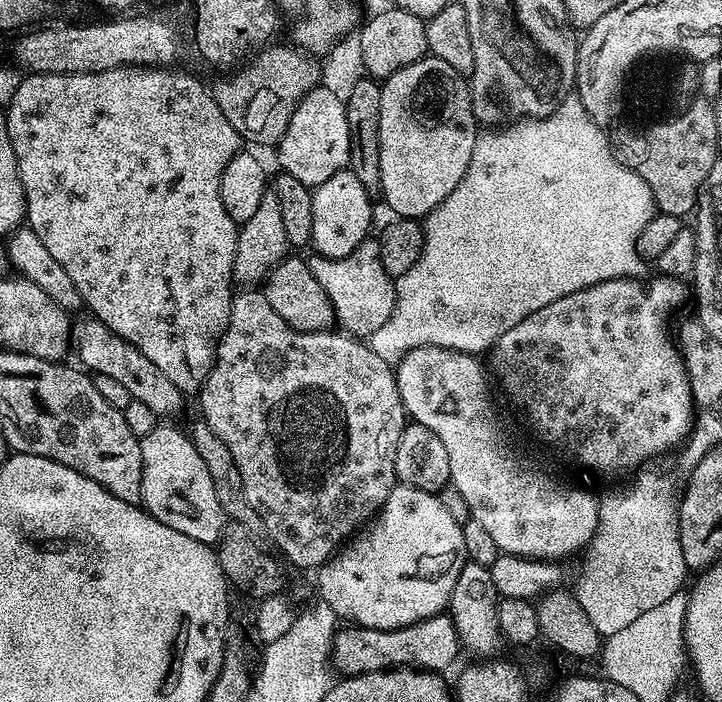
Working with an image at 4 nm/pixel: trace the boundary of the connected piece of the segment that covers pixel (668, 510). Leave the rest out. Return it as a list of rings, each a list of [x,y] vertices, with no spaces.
[[[647,464],[638,468],[631,488],[602,492],[598,498],[598,526],[590,544],[585,547],[582,572],[574,587],[574,595],[592,626],[604,638],[622,630],[651,607],[666,602],[667,598],[681,591],[690,572],[681,546],[679,499],[688,488],[691,467],[672,468],[664,472],[653,466]]]

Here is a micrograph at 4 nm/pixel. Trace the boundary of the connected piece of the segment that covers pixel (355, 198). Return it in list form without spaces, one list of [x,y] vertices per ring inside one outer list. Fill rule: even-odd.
[[[350,170],[334,174],[334,178],[326,178],[326,182],[313,188],[314,230],[311,247],[326,258],[346,258],[346,254],[350,254],[362,241],[369,239],[372,200],[373,197],[362,186],[362,182],[358,182],[358,178],[354,178]]]

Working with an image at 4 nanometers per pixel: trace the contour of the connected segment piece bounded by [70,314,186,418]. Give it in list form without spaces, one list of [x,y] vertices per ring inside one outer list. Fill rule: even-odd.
[[[88,314],[85,317],[85,320],[80,320],[77,324],[75,321],[71,325],[70,348],[73,353],[77,352],[80,355],[79,363],[89,373],[115,378],[117,382],[122,382],[122,386],[126,386],[132,399],[146,402],[146,406],[150,406],[150,410],[154,410],[158,418],[172,416],[175,412],[183,410],[185,393],[181,392],[178,386],[174,386],[174,382],[170,382],[170,378],[166,378],[166,374],[162,374],[162,370],[158,370],[158,366],[154,366],[154,362],[150,362],[146,354],[139,352],[134,345],[126,342],[118,334],[114,334],[114,330],[107,328],[95,316]]]

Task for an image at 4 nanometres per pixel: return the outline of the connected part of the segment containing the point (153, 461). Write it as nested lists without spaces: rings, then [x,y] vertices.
[[[157,426],[140,442],[142,450],[142,482],[140,499],[145,512],[150,513],[158,522],[170,526],[203,544],[215,545],[224,532],[226,517],[214,494],[214,482],[202,454],[194,446],[187,431]]]

